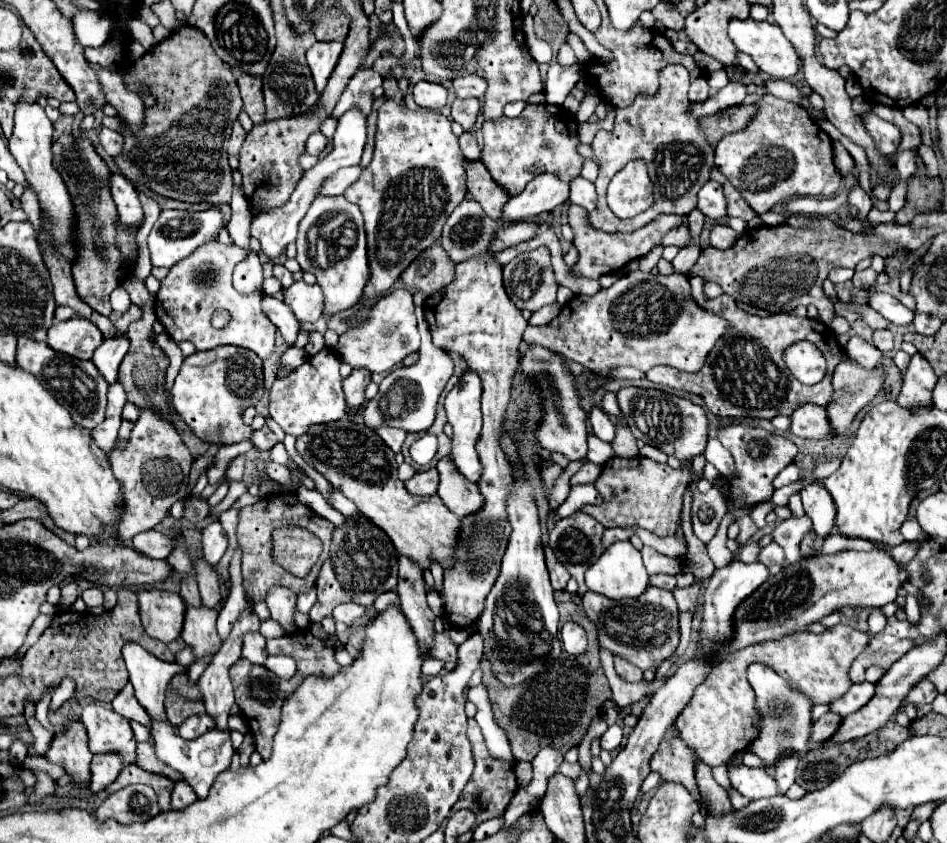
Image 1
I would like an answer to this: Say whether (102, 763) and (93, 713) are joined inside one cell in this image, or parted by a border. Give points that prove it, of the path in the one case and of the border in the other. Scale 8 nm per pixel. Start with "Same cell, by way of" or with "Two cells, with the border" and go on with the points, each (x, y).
Two cells, with the border (93, 755), (110, 752), (118, 753), (122, 757), (123, 765)

